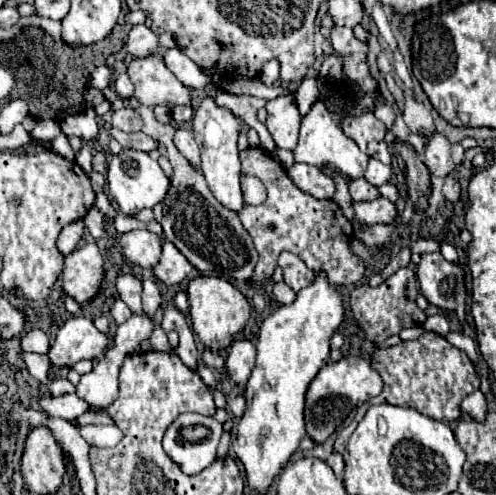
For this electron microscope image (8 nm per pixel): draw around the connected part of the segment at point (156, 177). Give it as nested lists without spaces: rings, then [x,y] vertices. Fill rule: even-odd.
[[[124,149],[118,155],[110,155],[108,161],[108,171],[106,171],[106,181],[110,195],[118,203],[120,211],[126,215],[136,215],[144,207],[154,207],[166,197],[168,191],[168,177],[160,169],[158,161],[154,161],[148,153],[144,151],[134,151],[134,149]]]

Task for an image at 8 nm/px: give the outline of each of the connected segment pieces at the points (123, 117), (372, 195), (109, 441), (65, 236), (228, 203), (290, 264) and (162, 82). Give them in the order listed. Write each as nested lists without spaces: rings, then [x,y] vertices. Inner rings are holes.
[[[122,107],[122,109],[112,113],[112,127],[120,129],[120,131],[140,131],[142,129],[142,119],[134,109]]]
[[[338,173],[338,175],[346,181],[348,191],[350,191],[350,195],[352,195],[354,201],[370,201],[370,199],[376,199],[376,197],[380,195],[378,189],[372,187],[364,177],[360,177],[360,179],[348,179],[348,177],[342,175],[342,173]]]
[[[84,425],[80,435],[94,447],[114,447],[122,439],[122,431],[116,425]]]
[[[78,219],[78,221],[72,221],[68,227],[64,227],[60,231],[60,235],[58,235],[58,249],[62,251],[62,255],[68,255],[68,253],[74,251],[74,247],[82,239],[84,229],[86,229],[84,219]]]
[[[206,97],[202,105],[198,107],[198,111],[194,113],[192,123],[194,123],[192,133],[202,151],[202,173],[208,181],[210,191],[224,207],[238,213],[240,207],[244,207],[244,197],[240,191],[240,159],[238,159],[238,149],[236,149],[240,121],[232,115],[232,111],[218,107],[212,97]]]
[[[288,251],[280,253],[278,265],[284,269],[284,283],[290,285],[294,291],[308,287],[308,283],[312,283],[316,279],[316,273],[310,271],[300,257],[296,257]]]
[[[160,55],[132,59],[128,77],[134,83],[134,97],[142,105],[190,105],[190,89],[168,71]]]

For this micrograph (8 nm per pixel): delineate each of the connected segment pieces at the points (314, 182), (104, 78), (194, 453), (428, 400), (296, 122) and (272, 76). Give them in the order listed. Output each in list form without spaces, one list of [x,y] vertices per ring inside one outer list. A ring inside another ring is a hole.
[[[294,163],[288,171],[290,179],[308,195],[316,199],[332,199],[336,193],[334,179],[322,173],[320,167],[312,167],[306,163]]]
[[[102,65],[102,67],[96,67],[90,75],[90,85],[96,87],[96,89],[104,89],[108,85],[112,85],[112,75],[114,75],[114,69]]]
[[[184,413],[184,415],[178,415],[168,425],[162,439],[162,447],[166,455],[182,469],[182,473],[196,475],[214,463],[220,435],[222,435],[222,425],[214,417],[206,417],[200,413]]]
[[[422,333],[414,341],[400,341],[394,347],[388,349],[376,349],[372,353],[372,367],[378,371],[378,375],[384,381],[384,389],[378,397],[368,399],[358,407],[356,419],[352,421],[350,427],[346,427],[338,439],[336,439],[336,449],[344,449],[348,435],[356,427],[356,423],[364,417],[368,407],[380,405],[380,403],[390,403],[390,405],[404,405],[412,407],[428,417],[434,417],[438,421],[458,421],[462,419],[460,403],[466,395],[476,391],[480,387],[480,379],[476,375],[476,369],[472,361],[466,357],[464,351],[456,349],[450,345],[442,335],[438,333]]]
[[[280,95],[276,99],[266,101],[266,127],[276,143],[278,149],[292,151],[298,143],[298,129],[300,129],[300,113],[294,103],[294,95]]]
[[[272,59],[272,61],[268,61],[268,63],[264,65],[264,69],[262,69],[262,73],[260,73],[260,81],[262,81],[264,85],[272,85],[272,83],[278,81],[278,77],[280,77],[280,63],[278,63],[276,59]]]

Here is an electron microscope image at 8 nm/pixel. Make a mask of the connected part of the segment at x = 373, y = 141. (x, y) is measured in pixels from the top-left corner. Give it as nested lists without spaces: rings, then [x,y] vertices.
[[[366,113],[366,115],[360,115],[360,117],[346,117],[344,119],[344,133],[354,139],[358,143],[358,147],[378,159],[378,161],[384,161],[384,163],[390,163],[392,155],[388,151],[388,145],[384,141],[384,135],[386,135],[386,125],[376,119],[372,113]]]

